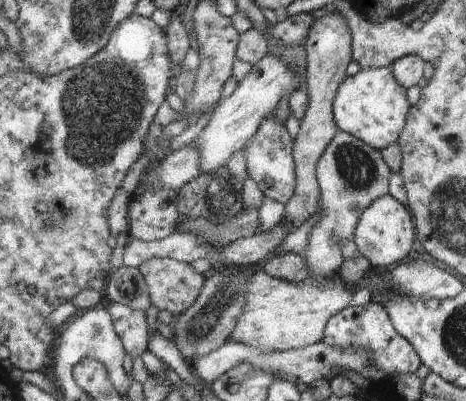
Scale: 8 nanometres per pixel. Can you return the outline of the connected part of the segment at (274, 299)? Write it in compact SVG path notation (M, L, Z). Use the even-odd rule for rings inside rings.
M253 269L245 290L247 292L243 298L243 310L227 340L259 348L261 352L283 352L321 342L327 319L347 307L352 296L347 285L337 279L336 275L321 282L308 280L291 284L269 276L260 269Z

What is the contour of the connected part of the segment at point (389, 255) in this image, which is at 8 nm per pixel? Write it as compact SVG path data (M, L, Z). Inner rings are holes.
M390 195L381 196L373 200L363 212L355 225L352 241L357 251L369 262L371 269L375 267L394 266L406 258L411 250L411 244L415 238L414 224L411 216L401 205Z

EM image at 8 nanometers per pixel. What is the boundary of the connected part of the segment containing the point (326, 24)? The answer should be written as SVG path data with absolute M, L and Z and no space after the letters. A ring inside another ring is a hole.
M334 12L312 22L302 50L305 52L304 85L308 103L303 118L299 120L297 136L292 142L290 153L294 164L295 186L293 196L284 204L281 220L291 224L291 231L299 228L318 209L320 190L316 182L316 164L337 130L332 117L332 100L345 77L345 68L352 60L349 32L347 24L343 24L343 18Z

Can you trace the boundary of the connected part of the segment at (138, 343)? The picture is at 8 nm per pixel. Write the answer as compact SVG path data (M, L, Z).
M113 302L109 303L108 308L114 318L119 338L123 341L125 352L132 360L141 358L150 347L150 333L145 312L135 310L130 305Z

